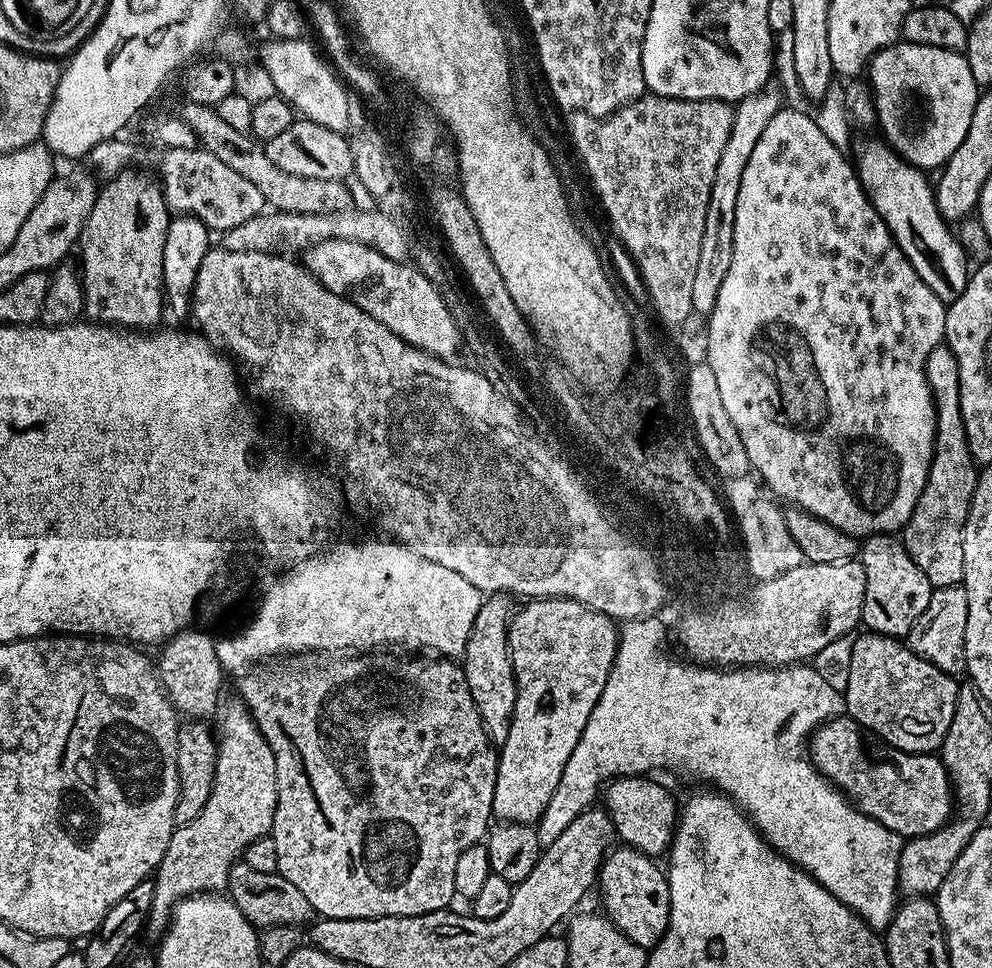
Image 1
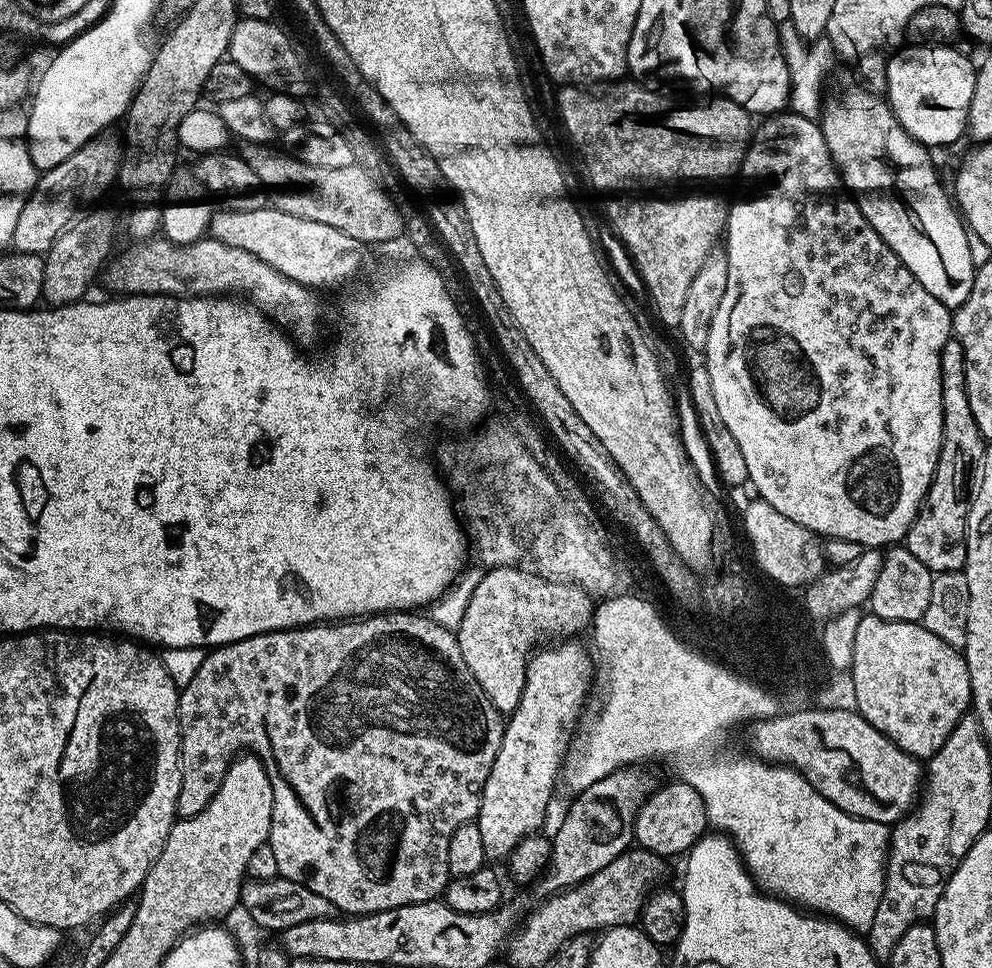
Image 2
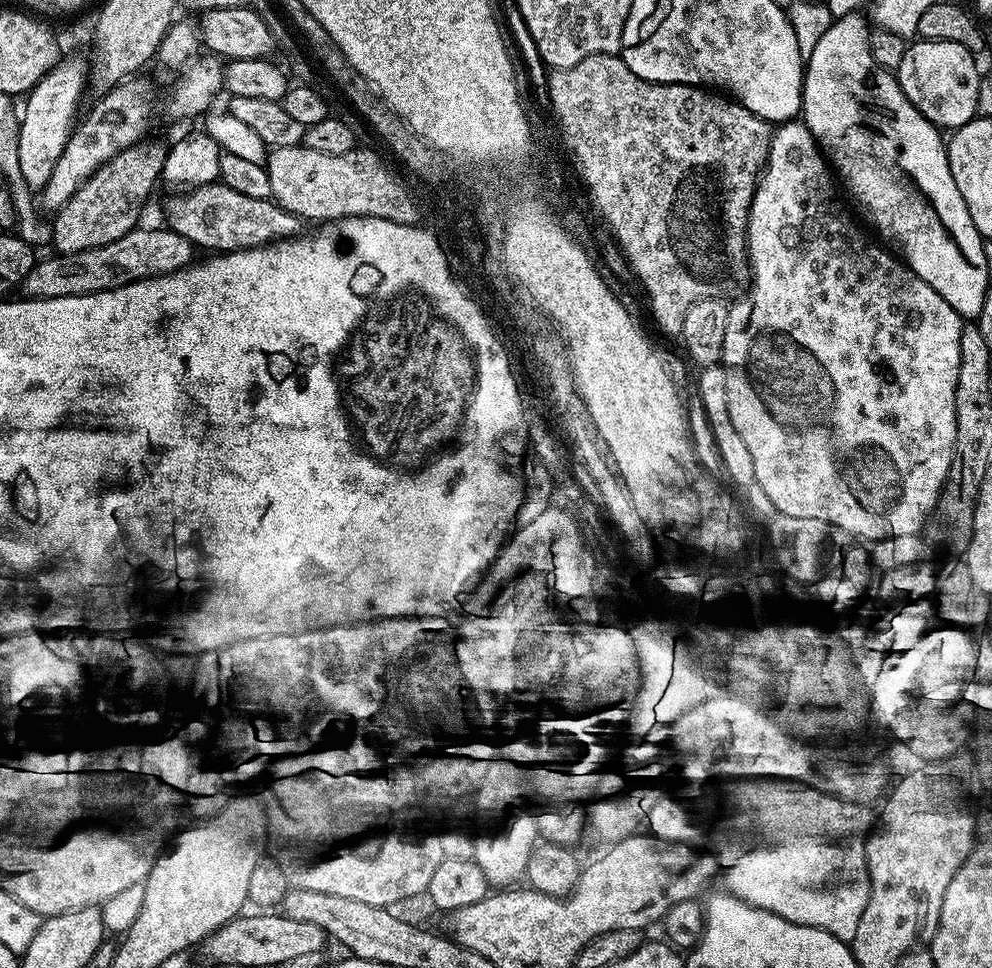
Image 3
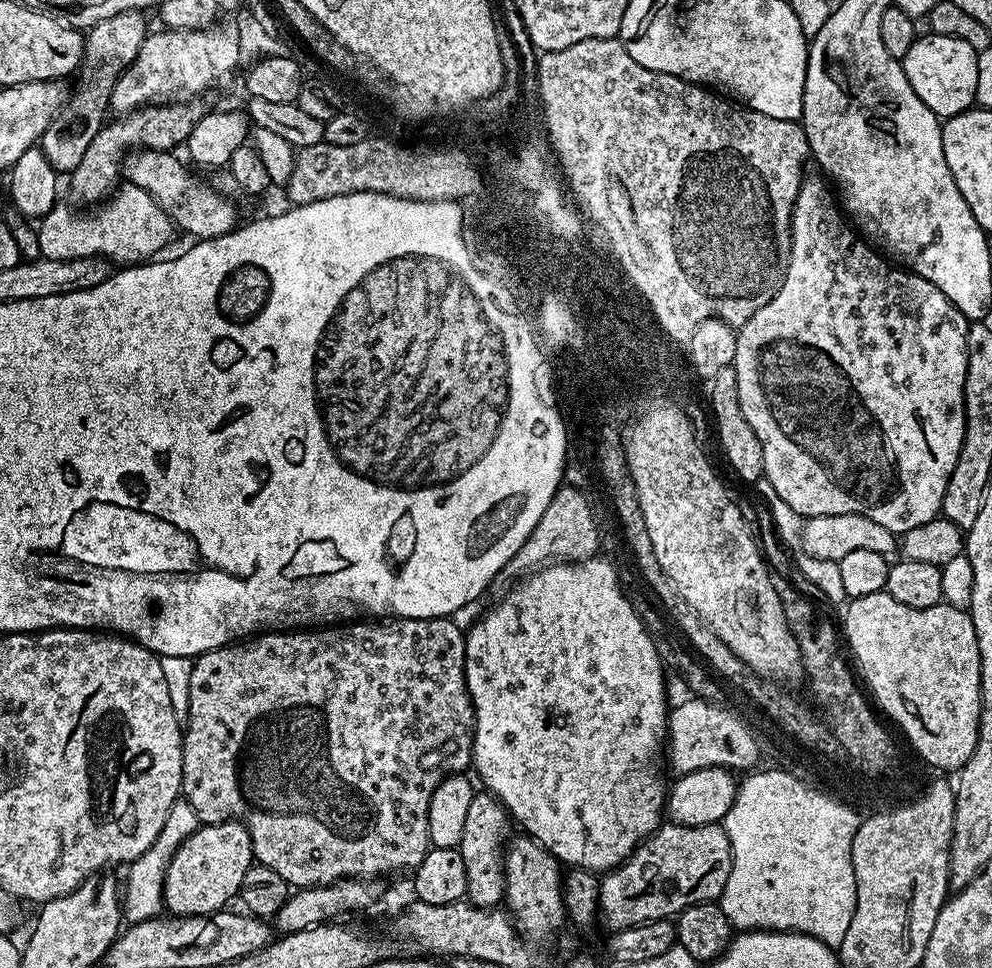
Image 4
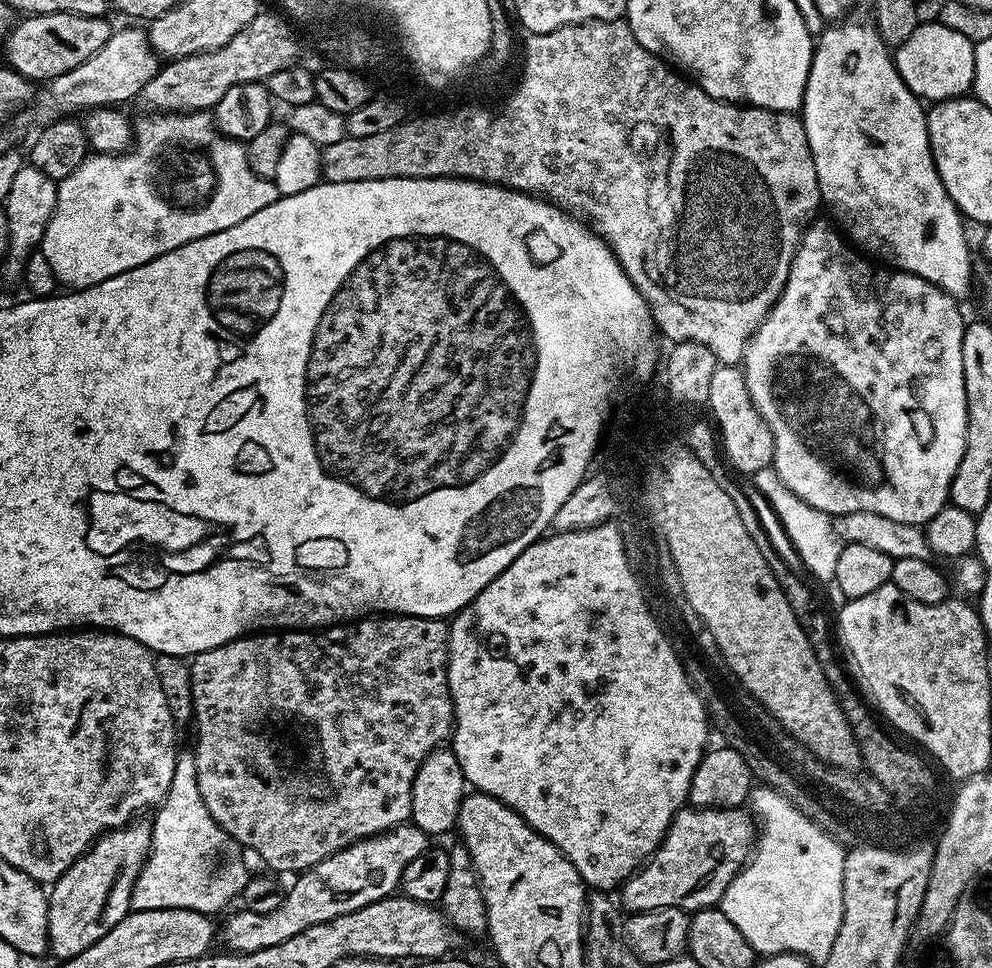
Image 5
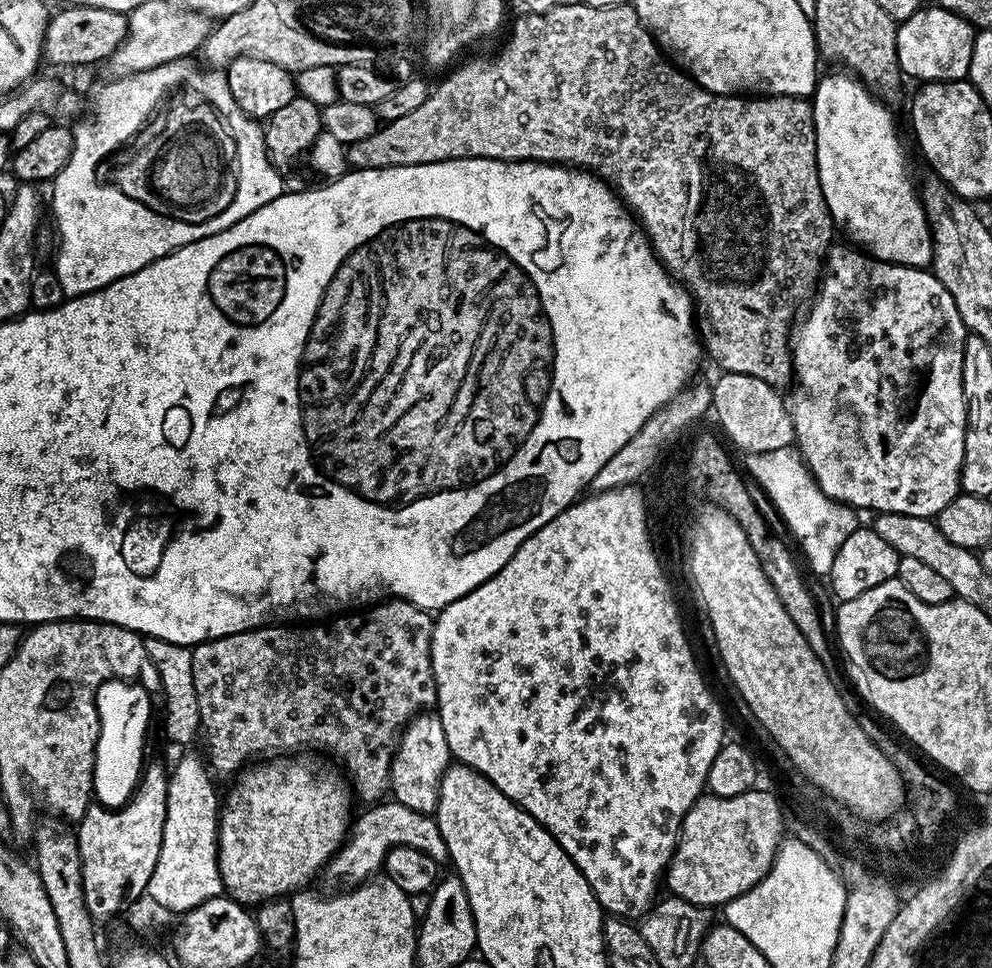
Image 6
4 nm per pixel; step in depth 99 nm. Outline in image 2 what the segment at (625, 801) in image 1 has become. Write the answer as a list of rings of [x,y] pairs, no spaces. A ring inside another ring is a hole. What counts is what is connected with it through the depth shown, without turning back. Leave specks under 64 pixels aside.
[[[676,778],[673,784],[661,783],[638,810],[636,820],[632,823],[635,843],[648,852],[665,858],[680,855],[683,857],[691,852],[694,845],[700,841],[701,836],[709,831],[709,828],[702,794],[698,794],[698,790],[694,790],[694,786],[685,784],[680,778]]]

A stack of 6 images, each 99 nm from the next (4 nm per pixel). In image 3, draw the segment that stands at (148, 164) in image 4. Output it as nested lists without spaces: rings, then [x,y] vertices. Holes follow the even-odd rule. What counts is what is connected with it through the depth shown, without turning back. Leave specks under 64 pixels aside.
[[[222,182],[203,184],[181,191],[168,204],[167,227],[186,238],[197,249],[209,248],[212,254],[236,252],[239,248],[259,248],[273,240],[286,240],[301,231],[299,216],[290,214],[269,198],[246,198]]]

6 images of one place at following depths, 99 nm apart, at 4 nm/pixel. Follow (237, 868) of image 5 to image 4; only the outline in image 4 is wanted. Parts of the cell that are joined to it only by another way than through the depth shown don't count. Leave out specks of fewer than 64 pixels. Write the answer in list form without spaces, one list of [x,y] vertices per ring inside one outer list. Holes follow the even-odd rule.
[[[185,800],[176,801],[167,815],[166,823],[162,828],[158,838],[150,850],[133,860],[127,867],[126,872],[126,892],[122,894],[122,918],[129,924],[137,924],[155,919],[164,908],[164,884],[166,870],[169,868],[170,862],[173,860],[177,847],[182,844],[190,836],[196,832],[200,826],[197,815]],[[161,910],[161,912],[159,912]]]

